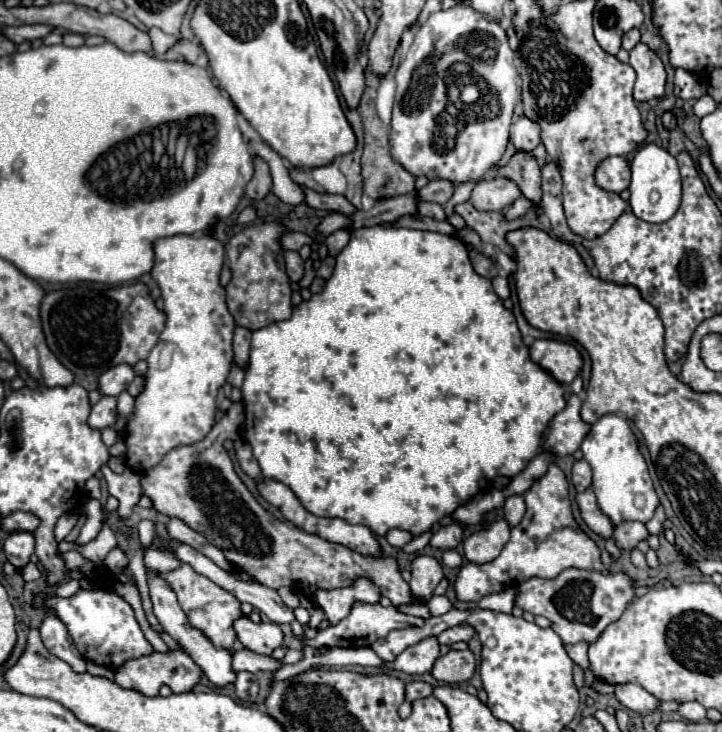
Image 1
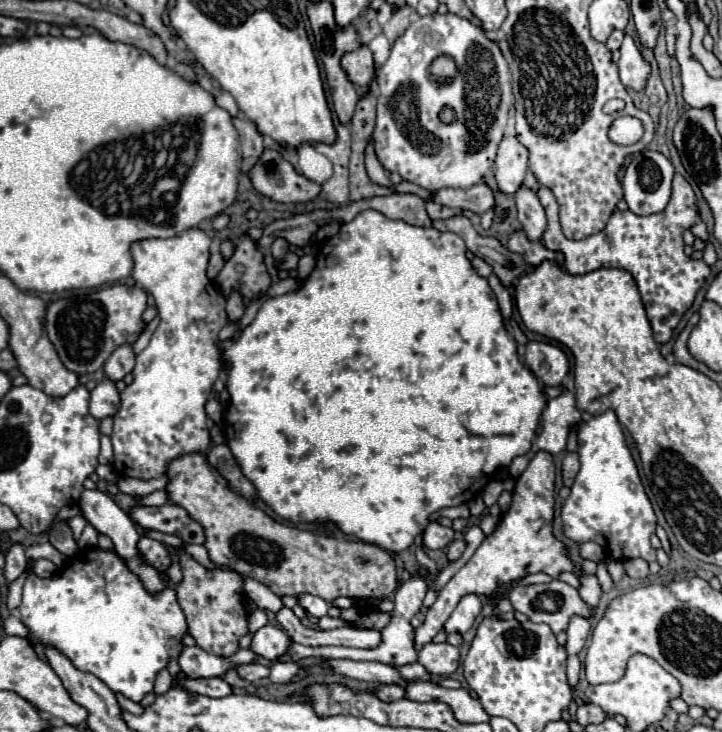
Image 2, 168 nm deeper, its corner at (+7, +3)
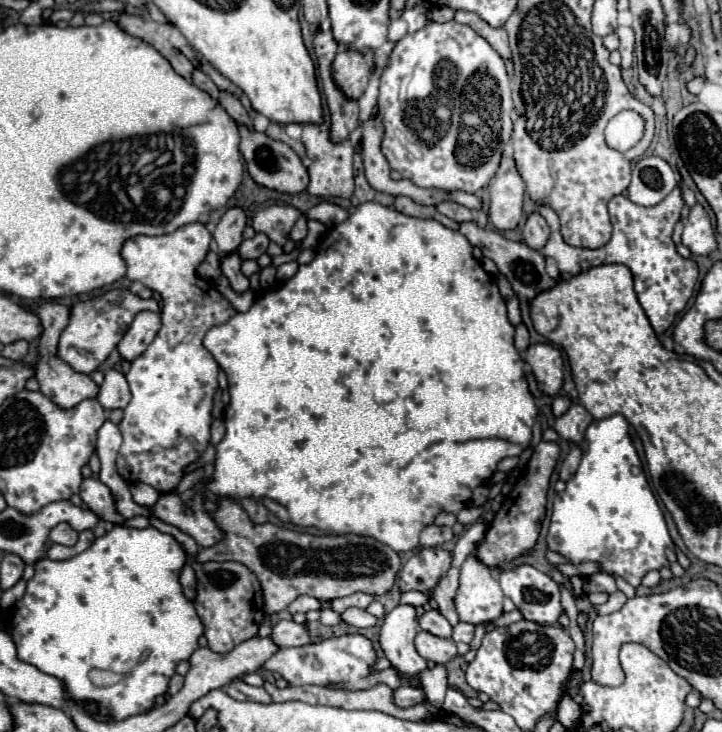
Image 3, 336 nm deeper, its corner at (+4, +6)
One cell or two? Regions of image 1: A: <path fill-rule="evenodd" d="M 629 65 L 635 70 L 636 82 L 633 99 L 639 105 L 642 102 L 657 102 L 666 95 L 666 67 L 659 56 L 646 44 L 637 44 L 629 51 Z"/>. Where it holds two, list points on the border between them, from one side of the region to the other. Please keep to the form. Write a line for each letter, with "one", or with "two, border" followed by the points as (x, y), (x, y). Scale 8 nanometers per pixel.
A: one

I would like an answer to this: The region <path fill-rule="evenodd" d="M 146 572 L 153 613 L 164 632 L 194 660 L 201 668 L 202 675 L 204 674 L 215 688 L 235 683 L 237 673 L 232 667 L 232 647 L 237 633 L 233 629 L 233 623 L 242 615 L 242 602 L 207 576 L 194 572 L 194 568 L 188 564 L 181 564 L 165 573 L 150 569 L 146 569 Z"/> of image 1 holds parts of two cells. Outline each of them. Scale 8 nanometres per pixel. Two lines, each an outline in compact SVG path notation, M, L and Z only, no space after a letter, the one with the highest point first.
M181 564L178 568L170 572L158 573L159 577L166 580L170 588L174 589L179 606L187 616L188 624L192 628L198 628L216 647L226 648L227 651L233 651L233 645L237 639L237 633L233 629L233 623L242 615L239 602L233 594L226 592L218 584L209 580L207 576L202 576L194 572L191 565Z
M146 569L147 583L150 590L150 599L153 604L153 613L155 614L159 624L163 627L164 632L167 632L175 642L194 660L195 664L202 670L202 675L206 676L209 682L212 682L216 687L226 687L229 684L235 683L237 673L232 667L232 653L226 648L216 647L211 641L200 632L198 628L192 628L188 624L187 616L181 606L179 606L174 589L158 576L157 571Z

